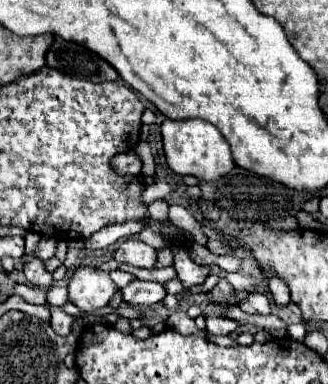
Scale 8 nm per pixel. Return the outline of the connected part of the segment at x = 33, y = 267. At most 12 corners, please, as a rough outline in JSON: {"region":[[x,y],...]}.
{"region":[[38,258],[24,264],[24,274],[34,286],[48,290],[52,274]]}

